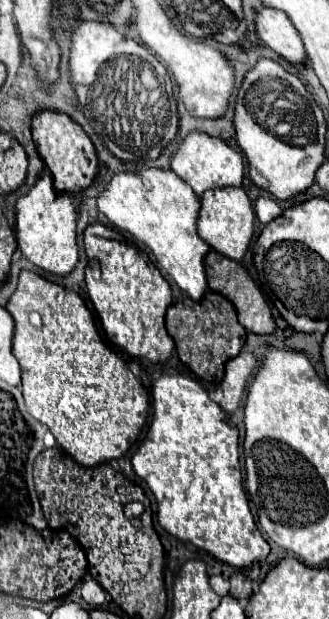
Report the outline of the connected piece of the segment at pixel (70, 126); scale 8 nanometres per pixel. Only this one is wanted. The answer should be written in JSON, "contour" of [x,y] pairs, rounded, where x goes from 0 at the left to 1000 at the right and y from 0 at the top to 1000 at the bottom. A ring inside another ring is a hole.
{"contour":[[[116,176],[97,189],[97,221],[122,254],[158,276],[176,309],[249,309],[280,296],[298,279],[292,241],[261,212],[219,189],[164,176]]]}

